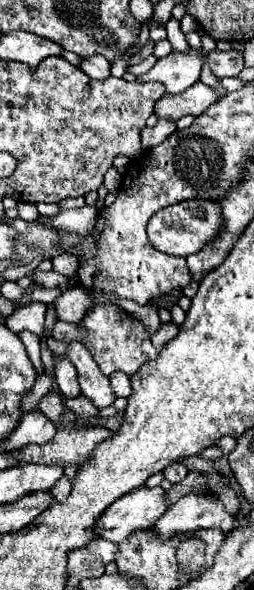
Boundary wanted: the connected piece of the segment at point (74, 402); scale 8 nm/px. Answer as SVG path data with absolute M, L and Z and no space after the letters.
M77 396L77 398L65 398L65 406L77 416L77 418L95 418L97 416L97 408L93 406L93 402L85 396Z

